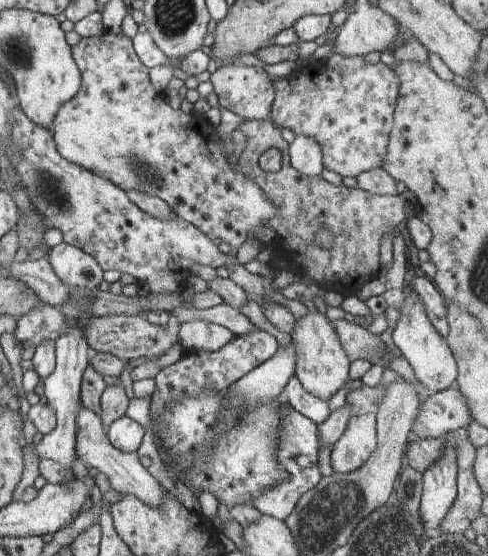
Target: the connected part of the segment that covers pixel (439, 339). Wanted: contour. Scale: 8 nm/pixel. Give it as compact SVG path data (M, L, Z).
M410 283L400 289L403 291L403 302L397 315L394 315L396 323L391 333L392 343L402 351L413 369L416 380L428 389L429 394L446 389L457 376L457 365L452 352L445 338L432 327L423 301Z

